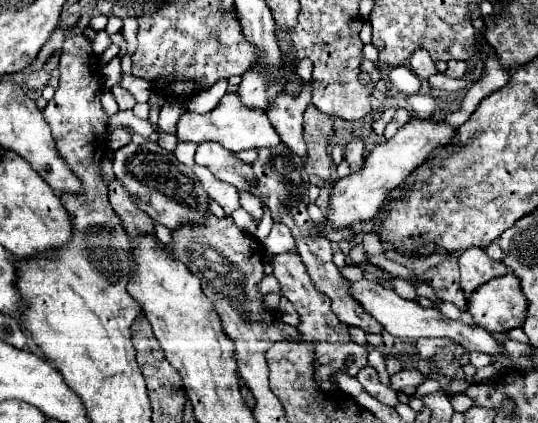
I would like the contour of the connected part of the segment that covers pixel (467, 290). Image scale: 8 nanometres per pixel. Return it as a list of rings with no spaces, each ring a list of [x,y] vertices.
[[[476,246],[464,250],[458,258],[458,264],[460,264],[460,276],[462,276],[460,282],[466,296],[470,296],[484,282],[508,274],[508,268],[502,262],[488,258],[486,252]]]

